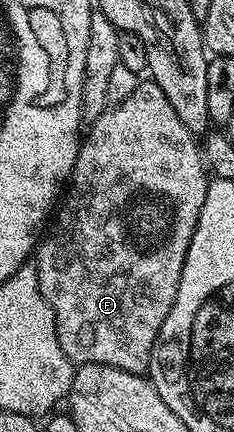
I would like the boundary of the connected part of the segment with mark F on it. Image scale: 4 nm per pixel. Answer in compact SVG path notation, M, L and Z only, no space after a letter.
M145 81L138 84L115 107L116 104L102 112L87 128L72 170L72 177L68 180L66 190L54 211L54 219L61 224L53 222L52 232L50 227L47 234L39 240L34 252L34 266L38 273L38 285L42 289L42 297L46 297L52 312L56 314L58 345L62 345L62 353L66 353L66 357L76 365L82 363L110 365L114 369L122 369L138 375L147 372L148 358L152 356L152 346L156 344L156 338L162 329L162 321L166 321L166 313L170 313L174 305L174 297L178 293L178 281L182 277L182 265L190 249L190 237L194 237L194 229L198 225L198 213L202 213L202 201L206 201L210 175L204 166L202 147L197 136L191 128L182 125L178 113L174 113L170 100L166 98L166 93L162 93L162 89L158 89L156 83Z

